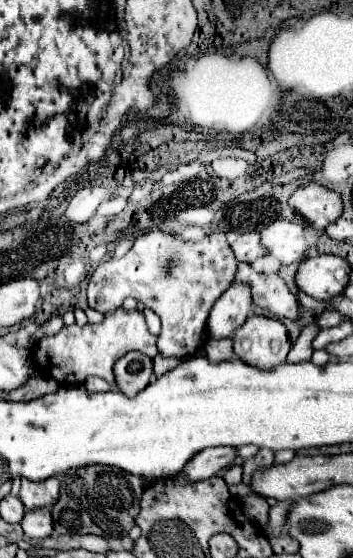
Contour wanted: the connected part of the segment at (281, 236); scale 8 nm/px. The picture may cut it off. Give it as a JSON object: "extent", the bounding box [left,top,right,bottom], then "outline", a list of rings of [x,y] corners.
{"extent":[261,221,307,265],"outline":[[[275,221],[265,227],[261,231],[261,245],[283,265],[301,263],[305,259],[307,243],[303,237],[303,227],[293,221]]]}

